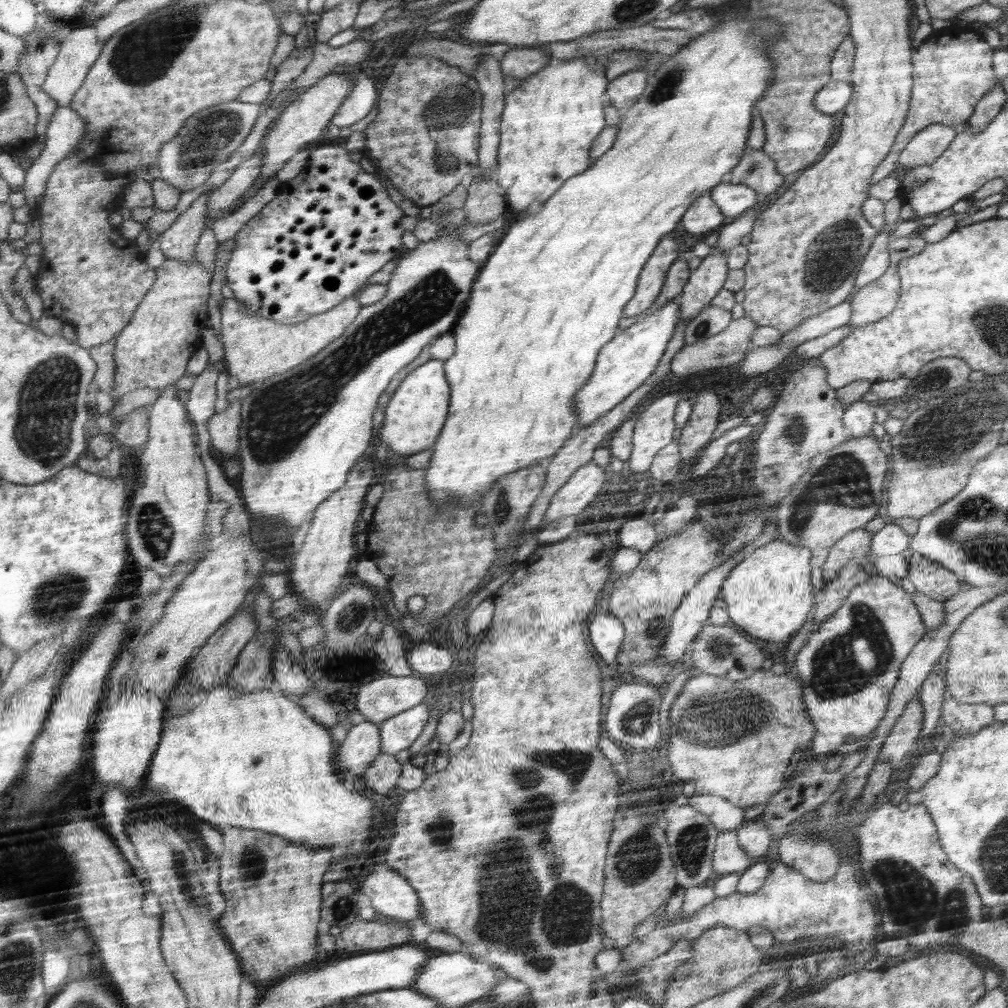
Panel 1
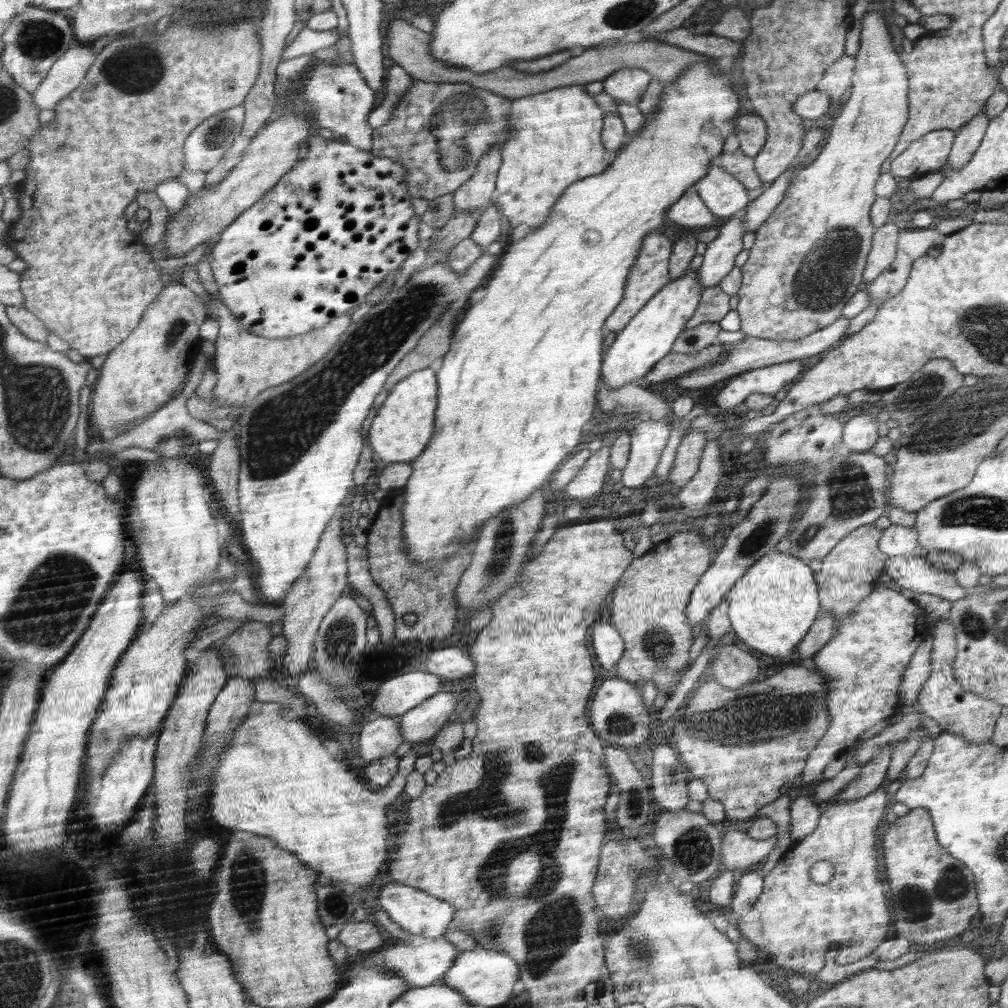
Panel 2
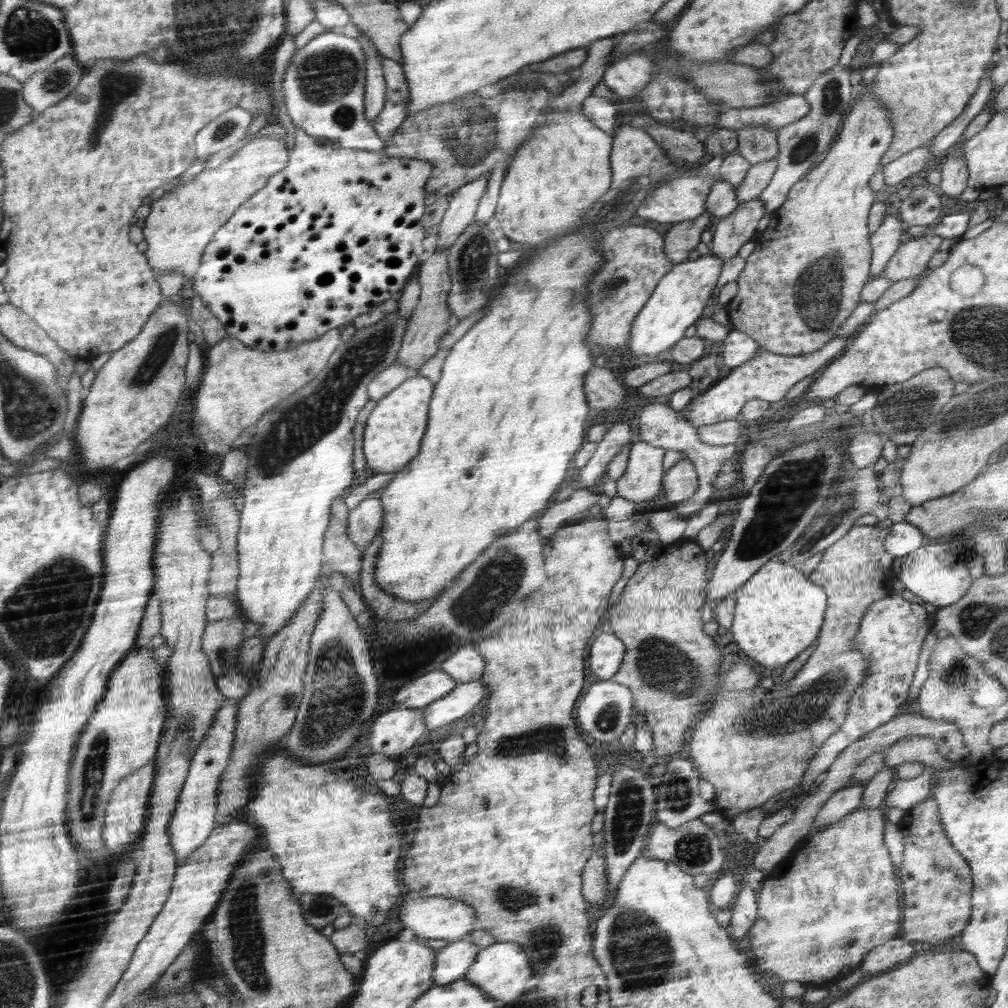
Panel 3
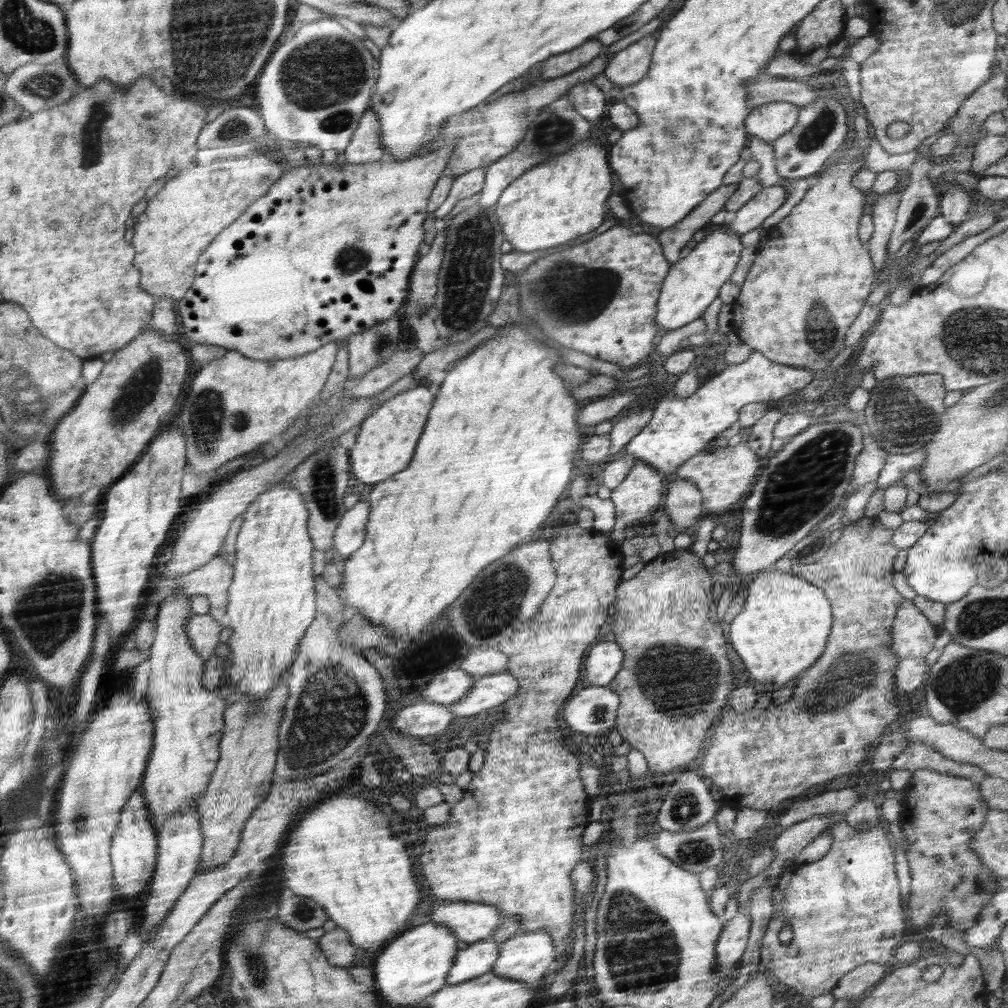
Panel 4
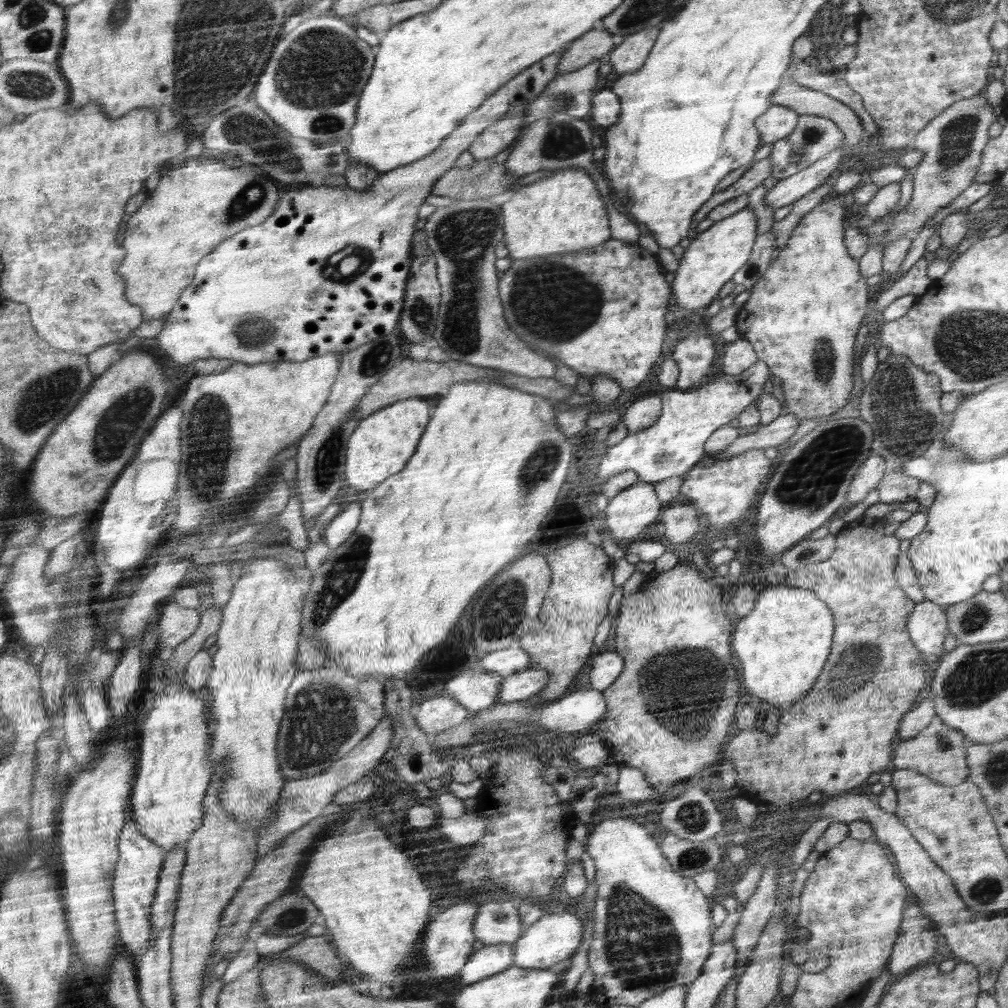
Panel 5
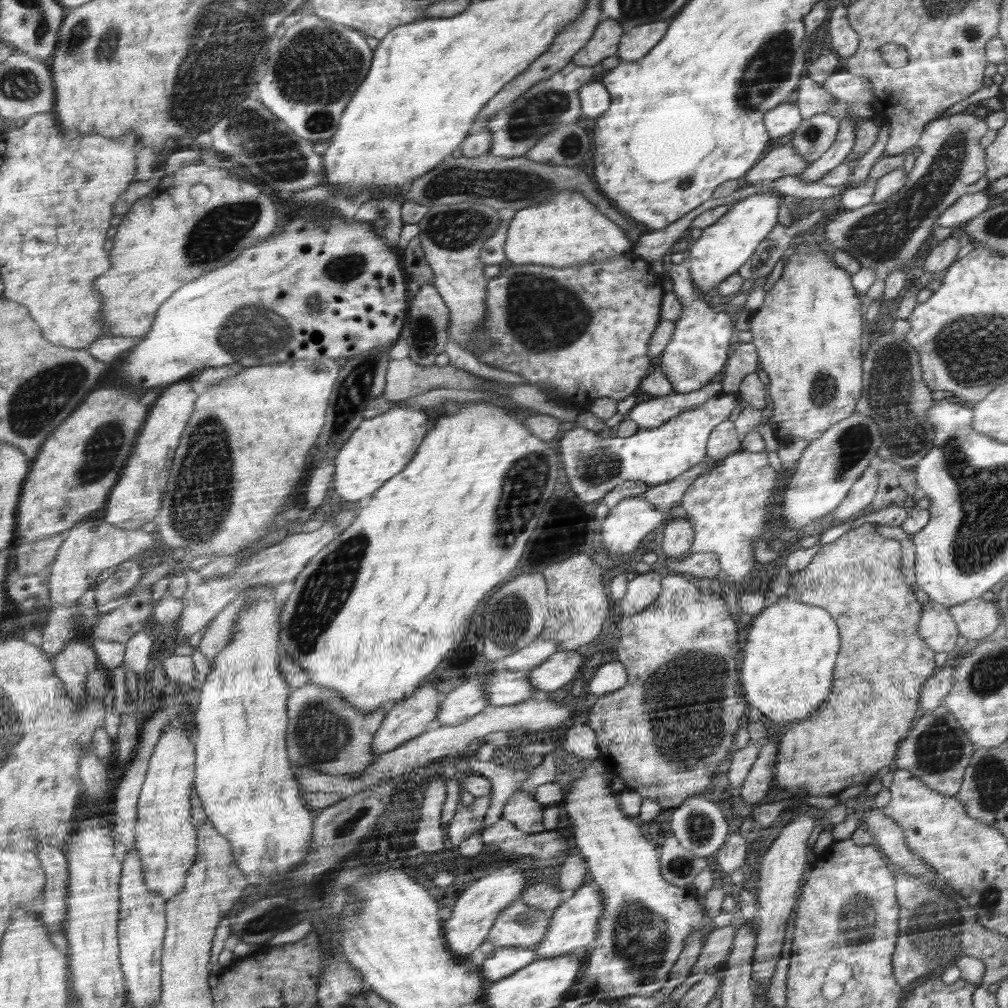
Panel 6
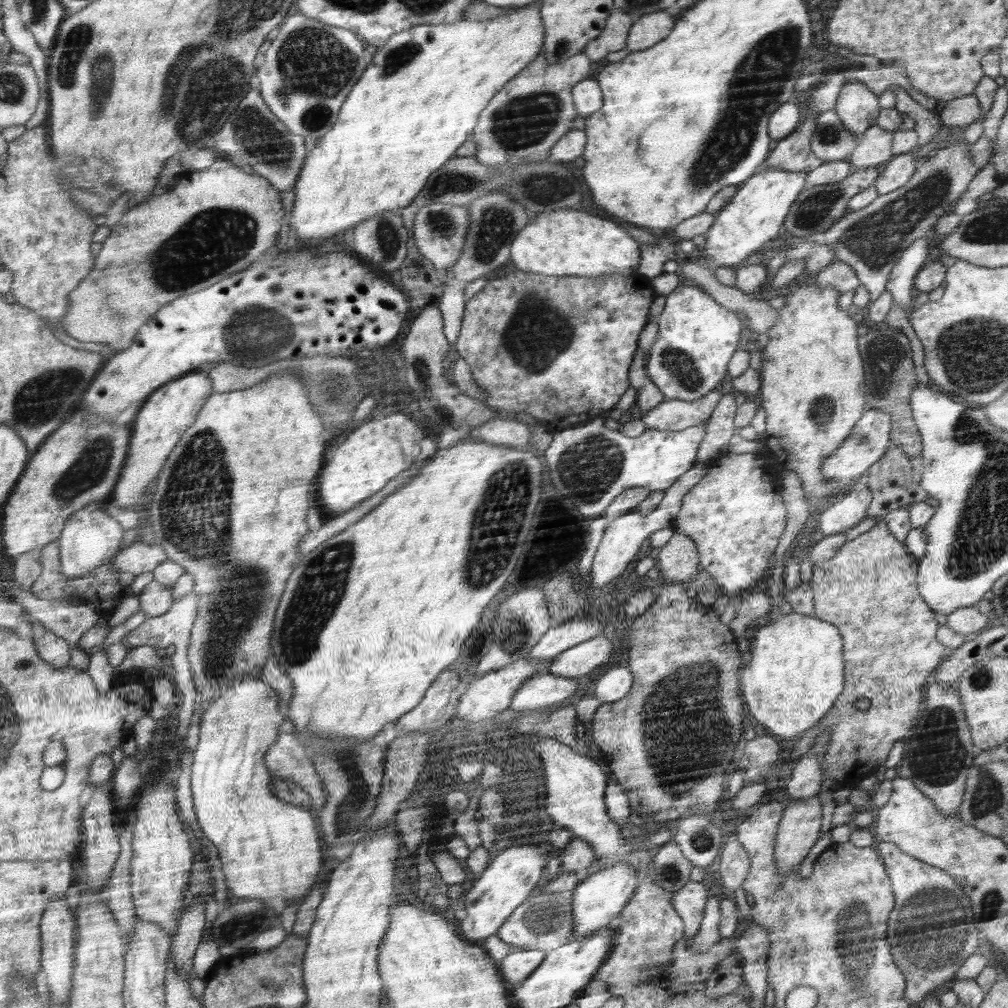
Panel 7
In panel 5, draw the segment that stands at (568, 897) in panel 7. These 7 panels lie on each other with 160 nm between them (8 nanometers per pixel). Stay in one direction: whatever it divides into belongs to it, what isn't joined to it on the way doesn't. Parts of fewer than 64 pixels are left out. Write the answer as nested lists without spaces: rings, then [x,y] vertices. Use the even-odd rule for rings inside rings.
[[[518,902],[482,903],[475,918],[475,940],[485,945],[515,943],[526,930],[519,915]]]

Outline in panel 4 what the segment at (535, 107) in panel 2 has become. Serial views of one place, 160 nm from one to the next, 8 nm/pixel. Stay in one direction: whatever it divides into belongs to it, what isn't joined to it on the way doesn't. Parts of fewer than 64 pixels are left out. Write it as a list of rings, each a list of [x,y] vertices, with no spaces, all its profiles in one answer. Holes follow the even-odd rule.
[[[594,137],[581,140],[567,152],[553,156],[542,164],[528,169],[502,191],[494,207],[502,225],[504,237],[514,251],[540,252],[540,250],[558,247],[584,234],[596,231],[604,222],[606,198],[612,194],[612,176],[608,170],[606,150],[600,144],[592,144],[592,139]]]

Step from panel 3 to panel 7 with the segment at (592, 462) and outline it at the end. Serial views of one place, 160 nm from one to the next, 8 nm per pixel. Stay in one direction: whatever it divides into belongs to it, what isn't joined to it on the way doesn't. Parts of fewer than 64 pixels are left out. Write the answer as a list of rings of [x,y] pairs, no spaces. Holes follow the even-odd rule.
[[[716,389],[694,401],[666,399],[640,419],[648,429],[666,432],[696,427],[711,418],[724,392]]]

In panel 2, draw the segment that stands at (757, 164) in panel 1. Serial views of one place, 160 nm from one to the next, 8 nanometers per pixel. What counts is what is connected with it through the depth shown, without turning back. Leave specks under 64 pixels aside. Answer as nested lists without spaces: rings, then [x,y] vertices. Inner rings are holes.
[[[740,149],[724,153],[718,165],[724,172],[735,176],[736,180],[741,181],[749,190],[768,186],[759,179],[755,157],[748,156]]]

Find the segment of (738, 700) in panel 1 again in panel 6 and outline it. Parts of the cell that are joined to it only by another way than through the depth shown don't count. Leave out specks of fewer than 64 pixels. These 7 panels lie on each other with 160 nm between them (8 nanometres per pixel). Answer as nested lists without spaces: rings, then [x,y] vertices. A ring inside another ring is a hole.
[[[865,522],[862,526],[845,532],[836,541],[824,545],[808,563],[808,566],[795,573],[791,578],[794,585],[794,588],[790,590],[791,594],[803,601],[804,604],[820,604],[820,608],[826,608],[832,616],[836,616],[836,624],[840,624],[840,636],[844,636],[844,648],[840,648],[840,664],[836,664],[836,688],[831,688],[830,696],[827,696],[823,706],[814,715],[804,721],[796,721],[786,725],[786,732],[784,732],[779,743],[779,752],[774,769],[774,784],[778,788],[787,790],[792,796],[832,797],[840,794],[848,786],[856,786],[856,784],[862,784],[862,782],[870,784],[872,777],[876,774],[874,770],[880,770],[882,766],[890,765],[890,762],[894,760],[896,750],[899,750],[898,742],[902,738],[907,738],[906,734],[911,732],[912,722],[914,722],[916,712],[918,712],[920,690],[922,690],[924,682],[932,676],[936,664],[934,664],[934,650],[920,636],[919,622],[923,614],[922,606],[916,602],[914,594],[906,586],[904,576],[900,576],[900,558],[902,558],[902,554],[890,554],[890,539],[876,532],[873,524]]]

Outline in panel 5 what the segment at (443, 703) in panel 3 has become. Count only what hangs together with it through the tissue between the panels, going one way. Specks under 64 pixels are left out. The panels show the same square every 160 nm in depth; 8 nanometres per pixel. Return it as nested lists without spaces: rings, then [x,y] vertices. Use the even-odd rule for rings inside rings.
[[[526,669],[522,672],[503,677],[497,703],[507,703],[530,699],[540,692],[547,683],[549,672],[544,669]]]

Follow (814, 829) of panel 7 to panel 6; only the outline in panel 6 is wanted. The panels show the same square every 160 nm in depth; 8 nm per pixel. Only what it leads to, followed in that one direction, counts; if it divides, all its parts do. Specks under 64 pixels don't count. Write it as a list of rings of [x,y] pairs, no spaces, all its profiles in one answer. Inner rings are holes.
[[[805,813],[792,819],[782,828],[778,837],[772,842],[768,851],[764,854],[758,878],[759,889],[756,891],[757,898],[757,935],[755,955],[752,963],[754,980],[758,984],[768,982],[776,972],[776,964],[780,960],[780,952],[784,944],[784,931],[786,922],[794,906],[794,894],[798,894],[798,880],[802,878],[804,866],[806,866],[806,846],[810,832],[817,823],[817,818],[812,818],[812,814]]]

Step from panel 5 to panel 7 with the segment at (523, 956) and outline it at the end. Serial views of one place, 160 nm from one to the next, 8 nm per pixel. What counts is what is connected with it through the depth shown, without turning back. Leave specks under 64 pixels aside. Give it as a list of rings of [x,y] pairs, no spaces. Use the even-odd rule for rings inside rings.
[[[614,863],[590,876],[584,875],[578,886],[572,890],[573,938],[587,937],[595,931],[613,925],[627,902],[635,894],[639,883],[640,876],[637,870],[628,863]]]

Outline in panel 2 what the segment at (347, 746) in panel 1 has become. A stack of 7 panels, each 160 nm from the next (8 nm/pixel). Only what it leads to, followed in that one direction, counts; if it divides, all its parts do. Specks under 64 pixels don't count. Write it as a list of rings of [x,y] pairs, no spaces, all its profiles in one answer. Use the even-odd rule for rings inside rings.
[[[380,716],[362,728],[358,734],[357,749],[364,767],[369,762],[391,756],[398,751],[404,741],[398,720],[399,717]]]

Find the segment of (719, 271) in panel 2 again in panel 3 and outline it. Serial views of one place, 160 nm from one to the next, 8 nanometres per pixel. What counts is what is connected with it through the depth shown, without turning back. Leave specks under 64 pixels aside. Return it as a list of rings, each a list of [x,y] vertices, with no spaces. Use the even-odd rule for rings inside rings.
[[[752,199],[720,220],[709,245],[711,253],[723,262],[736,257],[744,244],[757,237],[757,227],[764,209],[765,202],[762,199]]]

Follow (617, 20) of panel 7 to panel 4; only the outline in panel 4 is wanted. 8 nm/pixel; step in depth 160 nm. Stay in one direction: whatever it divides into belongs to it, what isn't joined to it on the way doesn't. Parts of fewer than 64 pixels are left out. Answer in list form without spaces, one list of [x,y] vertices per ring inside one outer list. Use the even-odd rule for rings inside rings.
[[[596,38],[588,40],[572,51],[551,56],[542,65],[542,76],[545,80],[555,79],[586,66],[604,52],[604,46]]]

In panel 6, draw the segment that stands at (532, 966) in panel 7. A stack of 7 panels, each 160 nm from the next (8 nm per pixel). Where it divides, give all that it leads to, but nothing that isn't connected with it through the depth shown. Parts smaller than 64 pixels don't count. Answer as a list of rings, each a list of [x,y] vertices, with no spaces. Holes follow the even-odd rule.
[[[497,947],[494,954],[478,965],[489,983],[506,978],[537,959],[536,951],[524,947]]]

